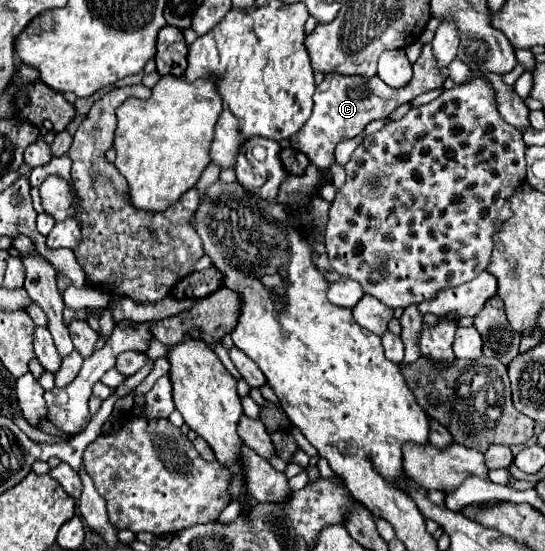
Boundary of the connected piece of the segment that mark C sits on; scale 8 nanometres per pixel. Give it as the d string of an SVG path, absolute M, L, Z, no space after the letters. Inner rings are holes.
M423 44L421 56L415 62L413 80L405 88L399 88L399 90L385 86L385 82L381 82L379 76L365 80L361 76L341 76L335 72L325 74L325 78L317 86L317 92L313 98L313 102L315 102L313 114L309 116L305 126L299 130L299 134L293 134L293 138L289 138L291 148L303 152L309 158L309 162L319 166L321 170L327 170L333 162L333 150L343 138L359 136L369 122L387 118L397 106L413 100L415 96L419 96L423 92L441 88L447 76L449 76L449 72L441 74L441 70L437 70L437 60L433 58L431 44Z

